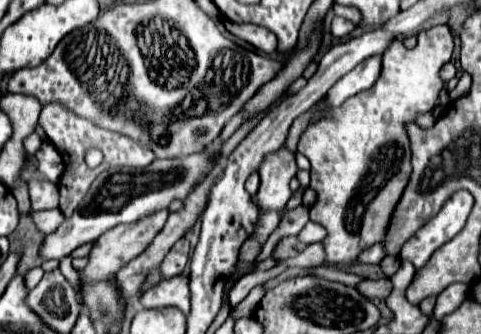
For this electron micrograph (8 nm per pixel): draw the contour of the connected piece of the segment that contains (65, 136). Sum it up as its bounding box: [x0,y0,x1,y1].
[38,102,156,218]

